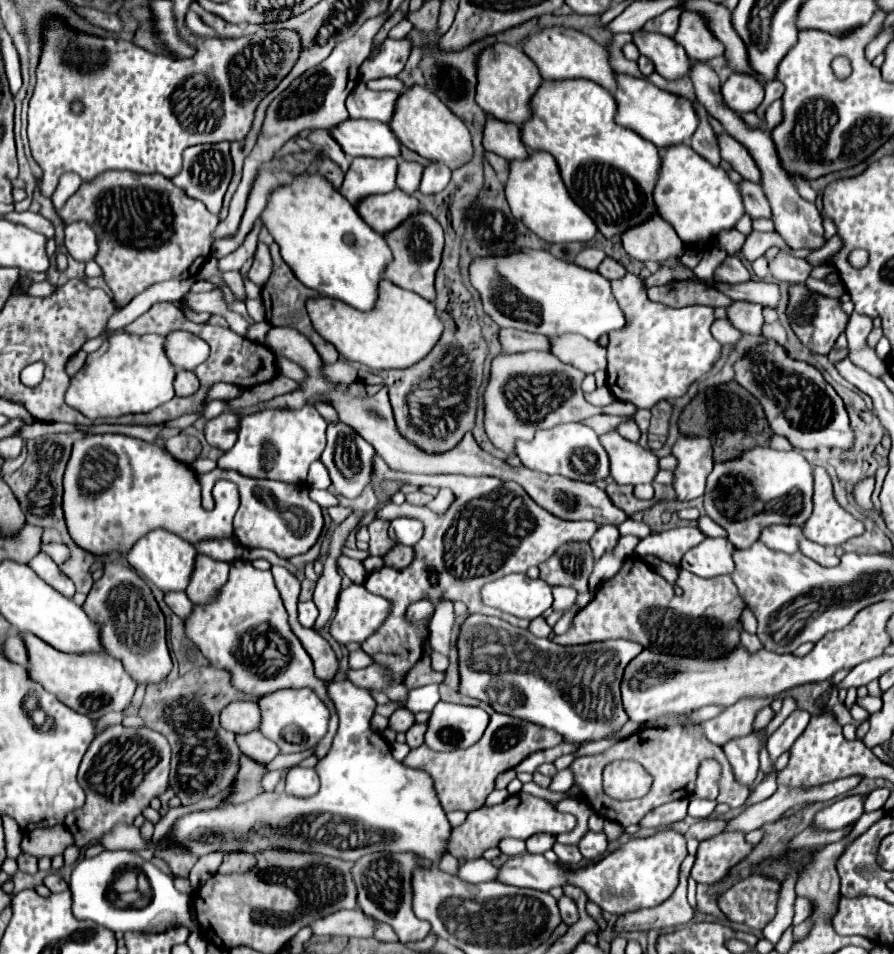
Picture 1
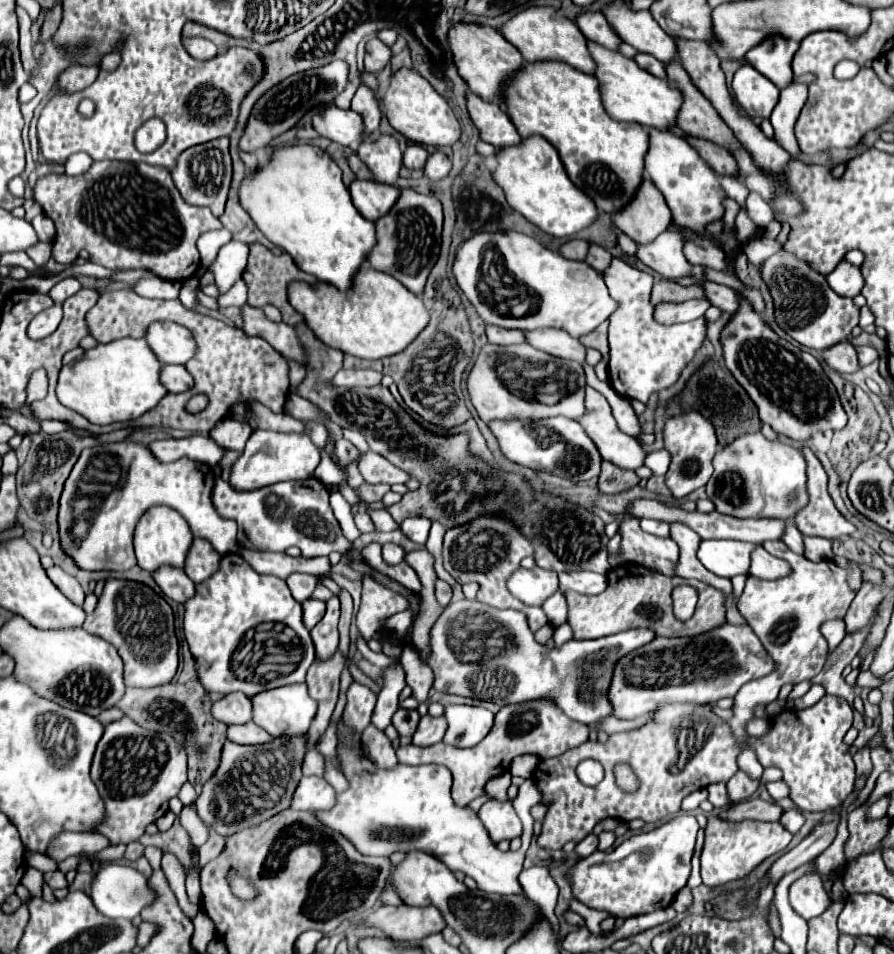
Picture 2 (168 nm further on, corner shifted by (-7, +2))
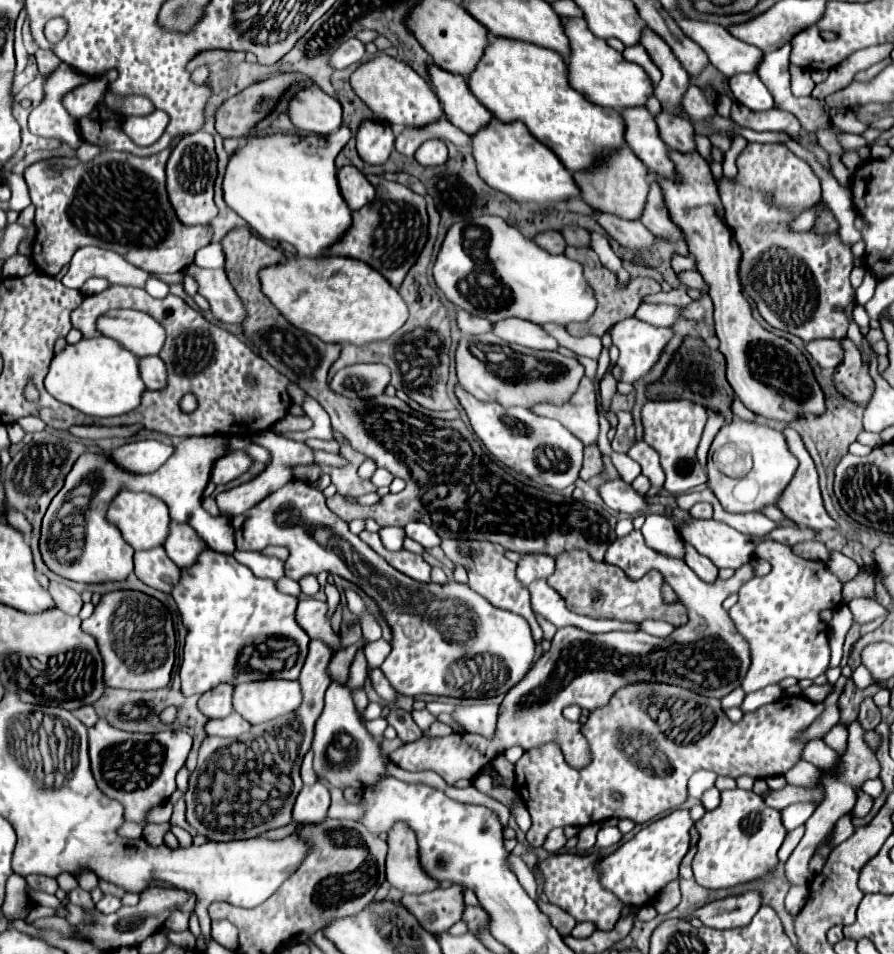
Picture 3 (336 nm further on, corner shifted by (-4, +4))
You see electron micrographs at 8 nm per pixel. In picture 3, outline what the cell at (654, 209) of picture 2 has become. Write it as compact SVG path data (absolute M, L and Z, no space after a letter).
M626 148L604 168L604 172L596 172L596 176L574 176L576 184L580 184L580 190L584 192L582 200L588 202L598 212L608 212L612 216L618 216L622 220L640 220L646 208L646 198L650 190L650 174L642 160L636 158L636 154Z

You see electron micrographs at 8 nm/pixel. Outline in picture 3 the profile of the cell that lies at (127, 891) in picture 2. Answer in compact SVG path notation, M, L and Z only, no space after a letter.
M104 894L100 898L100 902L96 904L96 908L100 912L104 912L104 914L112 914L112 912L116 912L116 910L122 908L122 900L118 896L114 896L114 894Z

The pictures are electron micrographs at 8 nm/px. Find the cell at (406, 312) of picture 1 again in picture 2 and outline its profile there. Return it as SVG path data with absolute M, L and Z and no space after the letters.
M365 264L359 268L359 274L355 274L355 286L351 290L337 290L325 282L293 282L287 288L287 298L291 306L303 314L307 326L319 340L365 360L379 360L401 352L429 322L429 314L419 296L407 292L393 276Z

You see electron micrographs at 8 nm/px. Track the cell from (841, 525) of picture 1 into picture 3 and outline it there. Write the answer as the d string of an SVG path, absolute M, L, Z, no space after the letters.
M786 428L784 430L784 436L786 436L786 442L792 450L792 454L798 458L800 466L796 470L796 476L792 478L792 484L788 484L788 488L784 490L784 496L780 498L780 504L778 508L784 512L786 518L790 518L792 522L796 522L800 528L812 528L812 530L824 530L824 528L838 528L838 522L832 520L824 508L824 502L822 502L822 496L820 496L820 484L818 484L818 472L816 472L816 466L814 466L814 460L810 458L808 450L804 448L802 444L802 438L796 430L792 428Z

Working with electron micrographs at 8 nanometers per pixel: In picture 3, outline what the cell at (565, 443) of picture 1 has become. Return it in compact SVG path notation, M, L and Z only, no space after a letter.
M460 386L456 388L456 396L460 398L460 404L470 418L472 430L496 460L538 484L546 484L558 490L578 480L584 458L584 444L560 422L538 416L528 408L502 408L500 404L476 402L474 396L468 396L468 392L464 392Z

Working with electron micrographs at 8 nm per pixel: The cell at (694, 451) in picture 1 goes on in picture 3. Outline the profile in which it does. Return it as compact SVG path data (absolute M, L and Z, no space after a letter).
M672 400L672 402L646 402L642 408L642 424L644 424L644 442L650 444L660 454L660 464L666 474L664 488L678 496L706 482L706 470L696 458L696 448L702 438L702 430L706 426L708 414L700 404L692 404L690 400Z

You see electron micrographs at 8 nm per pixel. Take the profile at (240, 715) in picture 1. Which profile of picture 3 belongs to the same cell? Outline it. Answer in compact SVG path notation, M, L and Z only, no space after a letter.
M220 684L220 688L212 688L212 692L202 694L198 700L200 712L204 712L204 716L208 716L210 720L230 716L234 712L232 692L234 692L232 684Z

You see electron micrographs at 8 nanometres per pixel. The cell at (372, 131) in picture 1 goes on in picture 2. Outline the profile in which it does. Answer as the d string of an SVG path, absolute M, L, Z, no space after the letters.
M325 106L323 112L313 114L313 128L343 146L355 146L363 142L363 122L353 110L343 110L337 106Z

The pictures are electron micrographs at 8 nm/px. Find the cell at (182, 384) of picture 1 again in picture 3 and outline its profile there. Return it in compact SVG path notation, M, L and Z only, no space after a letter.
M158 356L140 358L140 376L142 376L148 390L162 390L168 384L166 364Z

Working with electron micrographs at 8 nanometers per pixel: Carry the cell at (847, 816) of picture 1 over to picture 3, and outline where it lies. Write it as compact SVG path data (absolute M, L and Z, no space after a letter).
M748 890L736 896L726 896L722 900L710 902L690 914L686 920L692 920L696 916L708 928L738 928L748 926L760 906L762 894L756 890Z

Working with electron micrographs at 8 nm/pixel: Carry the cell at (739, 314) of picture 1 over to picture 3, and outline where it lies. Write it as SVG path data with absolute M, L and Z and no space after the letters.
M690 270L690 272L682 272L678 274L680 282L686 284L688 288L694 288L694 290L700 290L700 292L708 292L708 284L704 282L704 278L700 276L700 272L696 270Z

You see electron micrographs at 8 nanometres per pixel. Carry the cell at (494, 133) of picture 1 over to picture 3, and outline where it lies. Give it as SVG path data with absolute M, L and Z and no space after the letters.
M434 66L432 84L442 102L446 118L462 132L474 136L480 128L488 126L494 120L492 112L470 92L462 76L448 74L442 68Z

